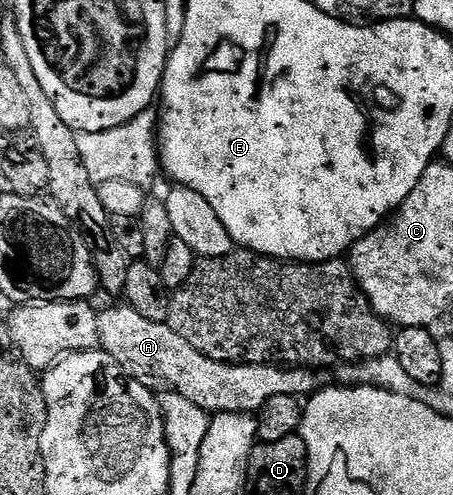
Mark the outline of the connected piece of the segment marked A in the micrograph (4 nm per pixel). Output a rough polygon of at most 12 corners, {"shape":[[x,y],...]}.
{"shape":[[128,305],[98,314],[129,376],[210,413],[308,397],[316,370],[220,363]]}

